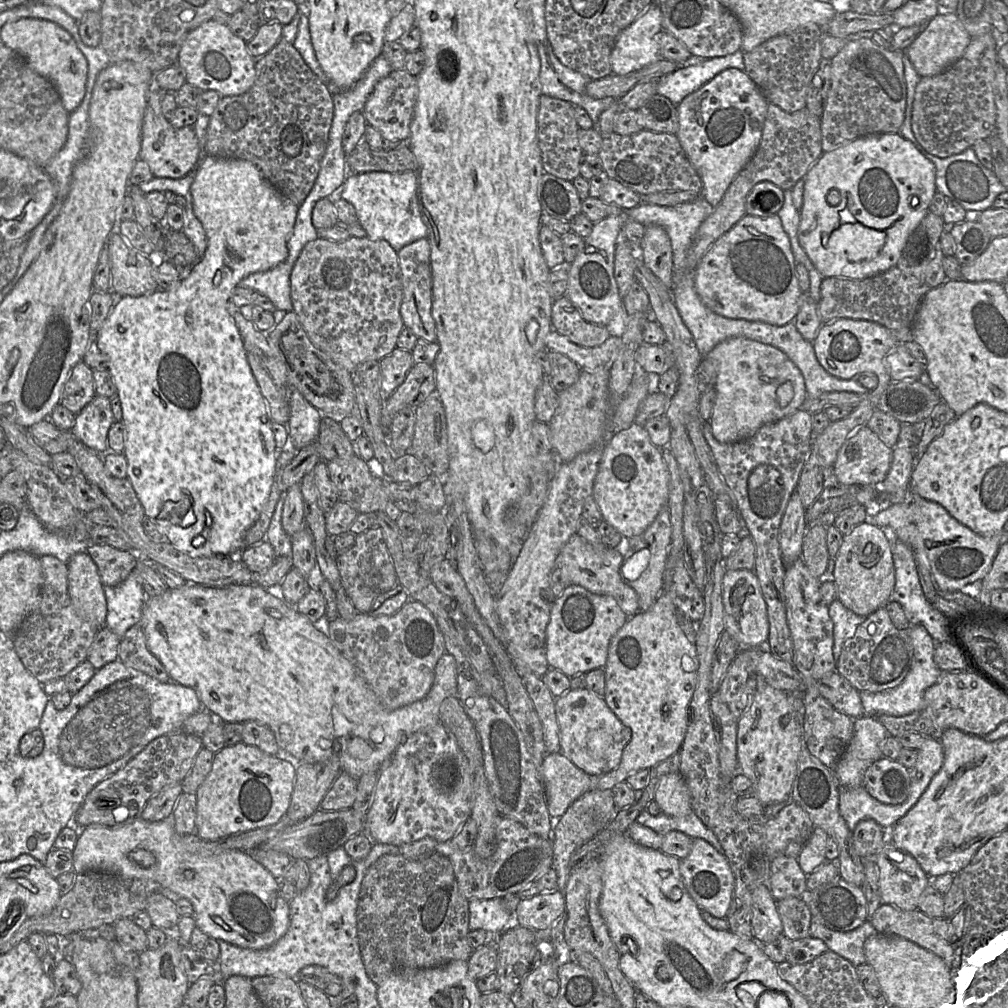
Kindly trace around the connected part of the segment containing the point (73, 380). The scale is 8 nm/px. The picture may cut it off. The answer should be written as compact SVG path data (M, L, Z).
M82 360L70 372L60 403L76 415L95 395L93 370Z

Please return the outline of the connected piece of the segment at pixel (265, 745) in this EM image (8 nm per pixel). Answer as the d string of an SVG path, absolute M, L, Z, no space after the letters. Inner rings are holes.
M255 721L243 723L242 742L246 745L255 746L266 754L288 761L295 770L302 763L290 753L279 749L274 733L267 726Z

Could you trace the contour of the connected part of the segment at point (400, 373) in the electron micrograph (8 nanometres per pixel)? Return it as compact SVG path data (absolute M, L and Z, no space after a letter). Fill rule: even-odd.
M396 347L379 363L381 394L387 398L404 382L414 362L409 351Z

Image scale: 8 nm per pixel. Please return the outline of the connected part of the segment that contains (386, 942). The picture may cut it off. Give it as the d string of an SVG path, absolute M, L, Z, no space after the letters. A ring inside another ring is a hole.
M438 853L418 860L402 855L381 856L368 868L362 880L356 917L363 964L376 985L399 970L433 968L452 960L467 961L474 951L467 941L469 900L459 892L451 862Z

